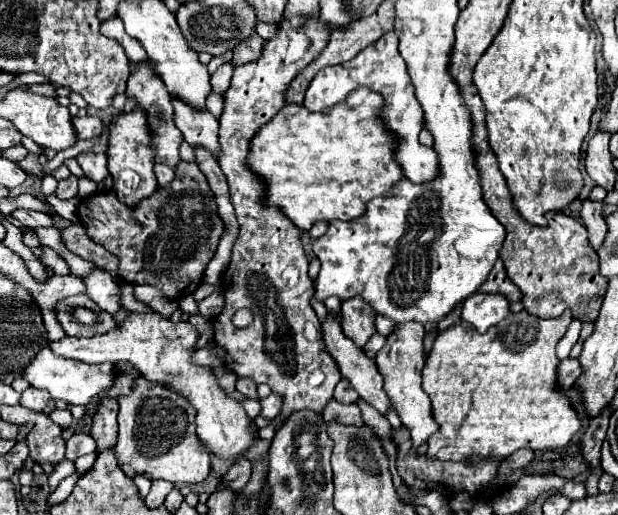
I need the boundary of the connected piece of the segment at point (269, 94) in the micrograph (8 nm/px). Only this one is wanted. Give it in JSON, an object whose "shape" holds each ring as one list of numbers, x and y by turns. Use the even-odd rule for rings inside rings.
{"shape":[[291,17,281,19,279,29,275,37,265,41,263,51,259,59,253,63,235,67,231,87,225,93,225,109,219,117,221,129,219,129,219,143,223,153,219,153,219,167,223,169,227,181,229,181,229,193,231,203,235,205,235,215,239,221,239,237,235,239,233,251,231,251,231,263,223,275,223,293,225,293,225,309,219,317,215,317,215,343,219,343,225,349,225,367,233,371,239,377,251,377,257,385,267,383,273,393,279,393,283,397,283,411,279,417,275,417,275,425,279,427,293,411,299,409,311,409,321,413,327,401,333,397,333,389,339,383,339,367,331,359,331,355,325,351,319,319,315,311,309,305,309,299,315,291,313,281,307,275,307,257,301,245,301,231,295,229,295,225,283,217,283,213,277,207,267,207,263,201,263,181,255,177,245,165,245,157,249,153,249,141,259,131,261,125,269,123,273,115,285,105,285,89,289,83,309,65,313,63,319,53,329,43,331,29,321,23,321,17],[237,309,251,309,255,319,249,327,237,329,231,323,231,317]]}

